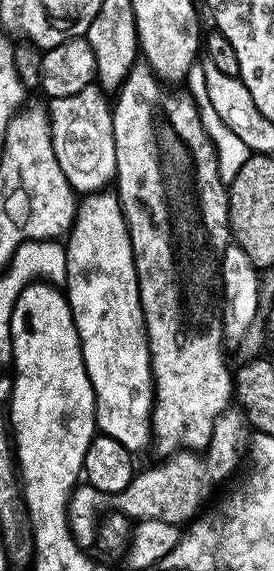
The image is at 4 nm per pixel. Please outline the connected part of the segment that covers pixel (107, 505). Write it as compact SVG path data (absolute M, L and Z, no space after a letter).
M226 410L215 422L211 442L203 450L182 450L166 456L154 468L145 468L134 475L133 480L123 490L104 492L95 490L87 482L78 483L74 488L67 506L67 522L75 542L80 548L92 549L97 543L97 525L101 523L104 513L121 512L136 522L138 520L158 520L171 522L178 526L190 523L210 503L209 495L232 474L237 463L242 463L243 448L241 443L248 441L251 432L247 427L247 416L244 411Z

